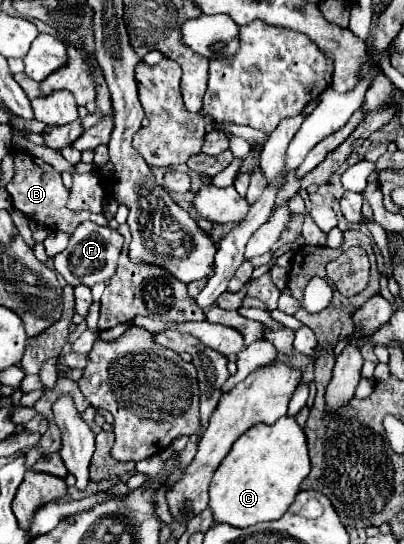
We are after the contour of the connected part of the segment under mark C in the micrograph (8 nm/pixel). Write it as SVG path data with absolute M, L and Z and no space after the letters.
M283 415L271 425L255 425L243 437L239 437L221 461L213 475L209 489L209 505L217 523L229 523L235 527L249 527L261 521L279 519L295 495L301 491L301 481L309 475L309 447L307 435L295 417Z

